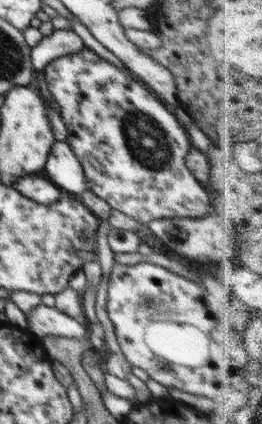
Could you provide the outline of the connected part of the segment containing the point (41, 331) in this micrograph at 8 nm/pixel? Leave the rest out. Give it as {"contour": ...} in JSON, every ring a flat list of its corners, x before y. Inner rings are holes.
{"contour":[[42,303,28,313,27,322,30,333,34,333,40,338,54,335,56,337,83,339,88,330,85,322,68,316,68,314,58,310,56,306,49,307]]}

